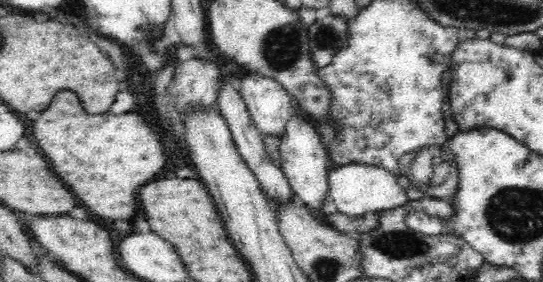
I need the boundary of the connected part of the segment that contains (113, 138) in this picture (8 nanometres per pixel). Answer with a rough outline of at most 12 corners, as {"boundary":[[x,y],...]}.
{"boundary":[[59,91],[31,135],[101,219],[131,219],[165,165],[137,113]]}

